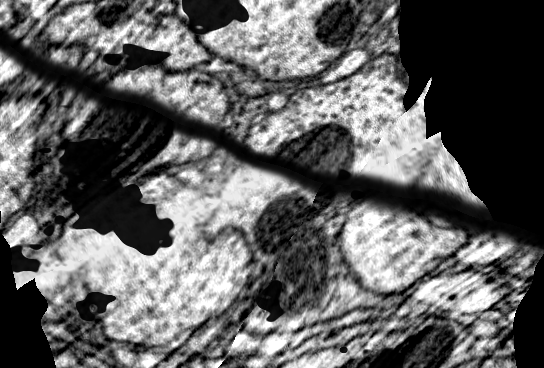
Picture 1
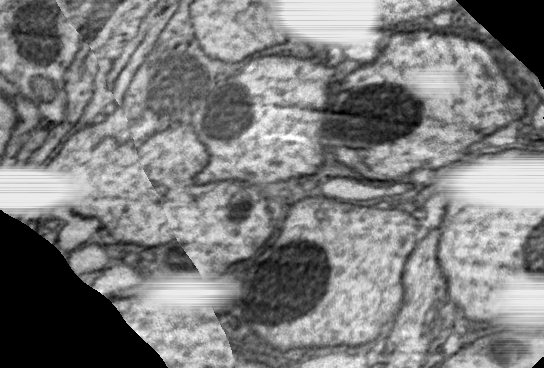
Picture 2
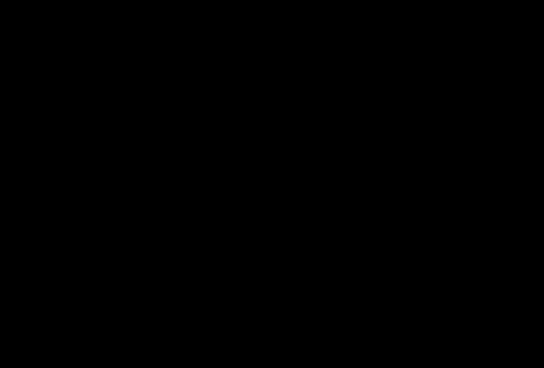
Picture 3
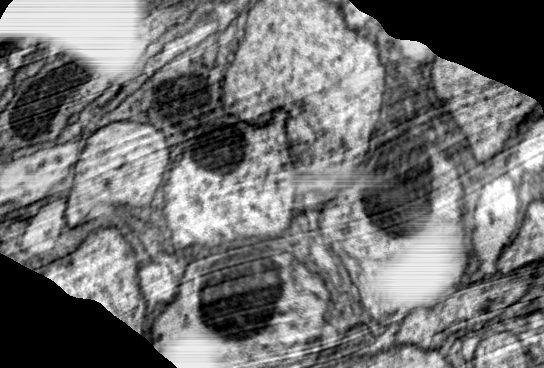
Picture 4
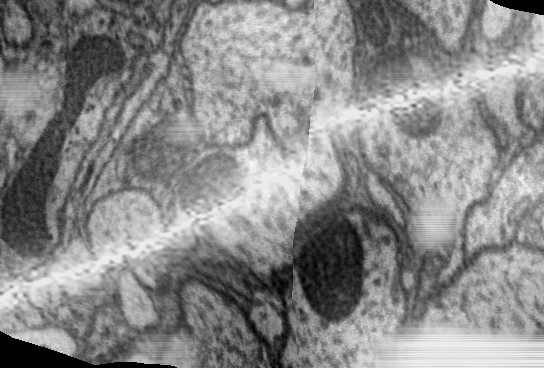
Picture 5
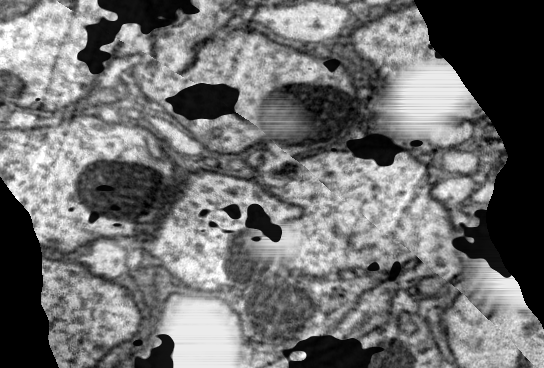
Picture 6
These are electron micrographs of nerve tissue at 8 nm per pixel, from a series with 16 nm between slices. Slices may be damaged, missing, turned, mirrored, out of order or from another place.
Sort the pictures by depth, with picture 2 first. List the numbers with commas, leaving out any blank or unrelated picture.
2, 6, 5, 4, 1

